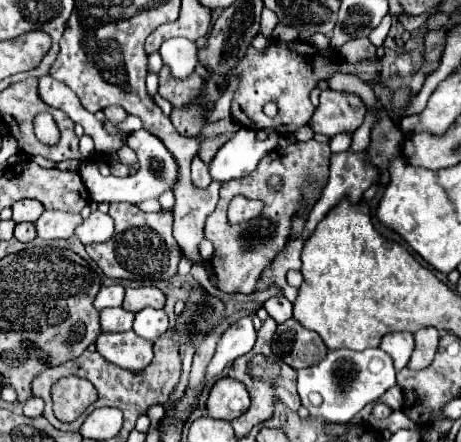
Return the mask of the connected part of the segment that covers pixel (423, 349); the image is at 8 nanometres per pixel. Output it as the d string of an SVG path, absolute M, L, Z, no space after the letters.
M423 328L423 330L415 332L415 350L411 354L407 368L409 370L427 368L435 358L437 344L439 344L439 332L435 328Z

